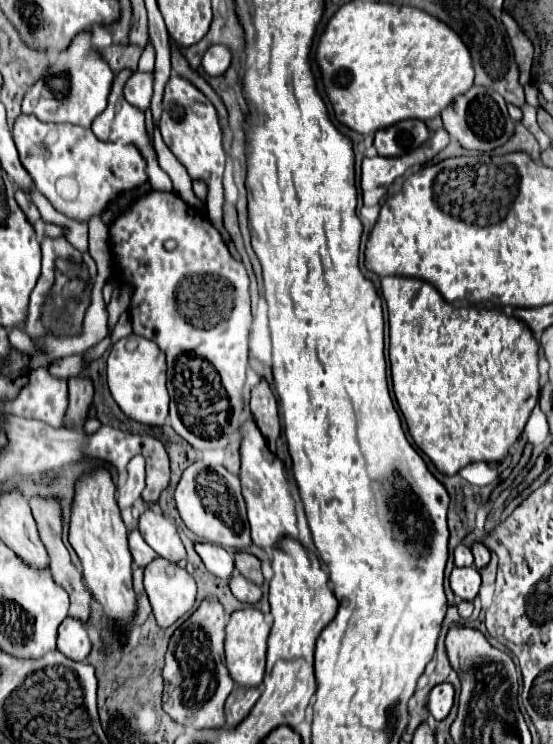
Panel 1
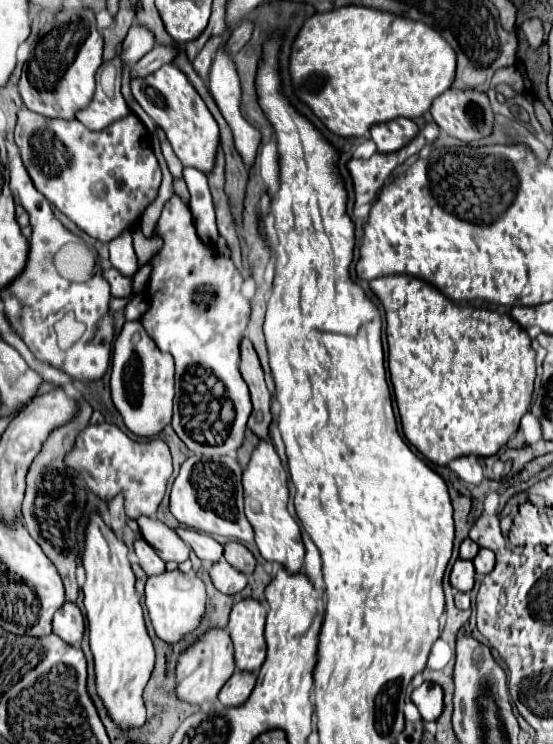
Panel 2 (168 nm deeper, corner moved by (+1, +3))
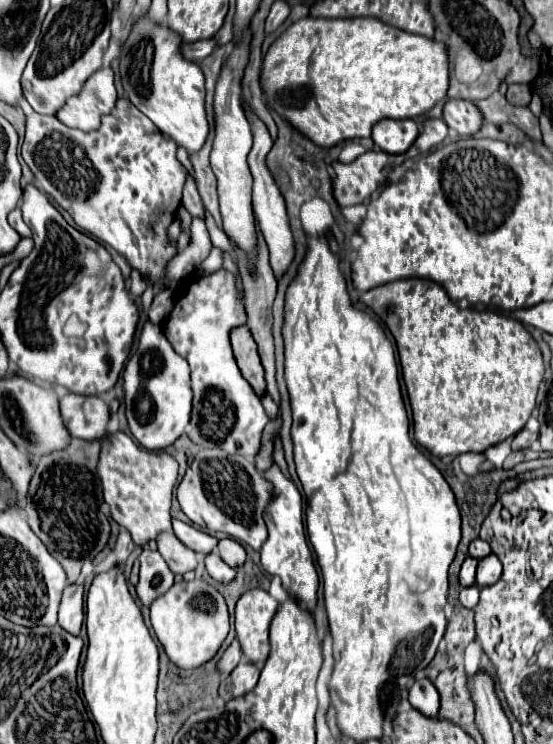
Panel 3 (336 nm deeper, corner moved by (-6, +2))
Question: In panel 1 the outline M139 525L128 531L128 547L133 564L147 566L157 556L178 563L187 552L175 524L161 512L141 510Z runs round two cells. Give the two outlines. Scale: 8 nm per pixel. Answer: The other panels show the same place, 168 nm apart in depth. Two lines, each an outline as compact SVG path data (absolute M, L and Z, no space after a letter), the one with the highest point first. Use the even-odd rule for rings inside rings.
M145 508L141 511L138 530L145 542L159 557L176 563L185 560L187 552L175 524L161 512L145 510Z
M138 527L128 531L128 547L133 559L133 564L147 566L158 555L155 550L145 542L142 534L139 533Z

